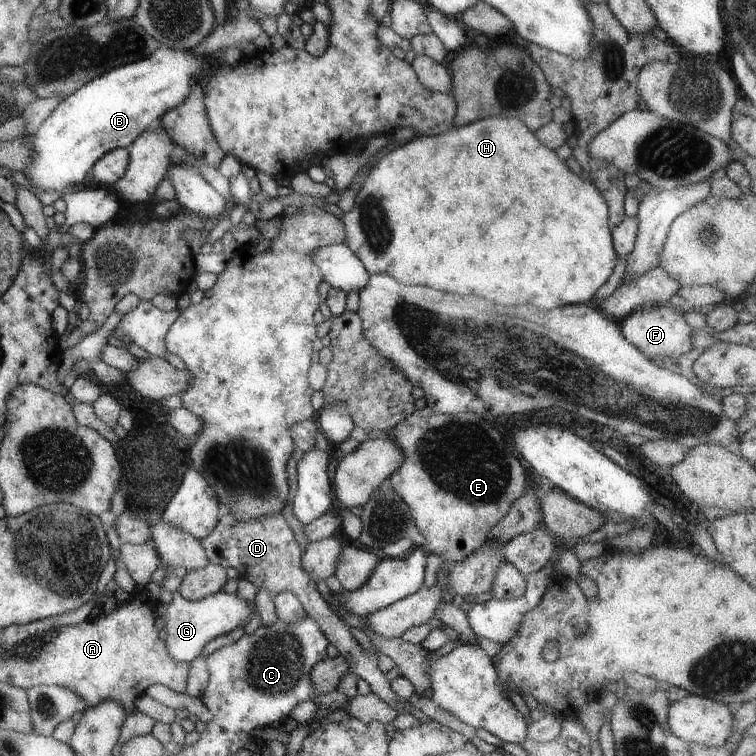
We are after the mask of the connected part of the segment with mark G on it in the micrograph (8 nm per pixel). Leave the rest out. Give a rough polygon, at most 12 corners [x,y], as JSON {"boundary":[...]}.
{"boundary":[[236,592],[158,601],[173,660],[189,663],[255,609]]}

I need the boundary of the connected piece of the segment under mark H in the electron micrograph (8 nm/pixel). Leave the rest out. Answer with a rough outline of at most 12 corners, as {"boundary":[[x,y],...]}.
{"boundary":[[517,118],[369,169],[369,275],[549,310],[617,261],[607,203]]}

